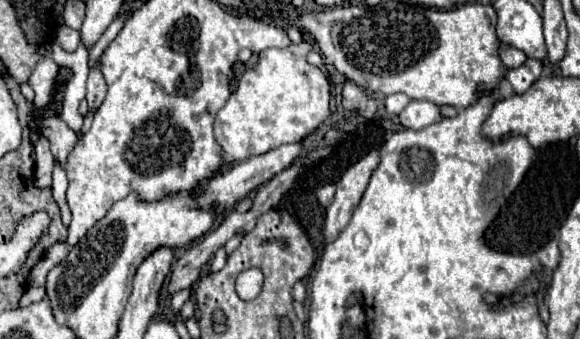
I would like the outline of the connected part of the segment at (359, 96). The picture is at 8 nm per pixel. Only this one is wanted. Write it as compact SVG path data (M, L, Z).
M342 82L342 106L344 110L358 110L364 118L373 119L378 112L376 100L354 82Z

